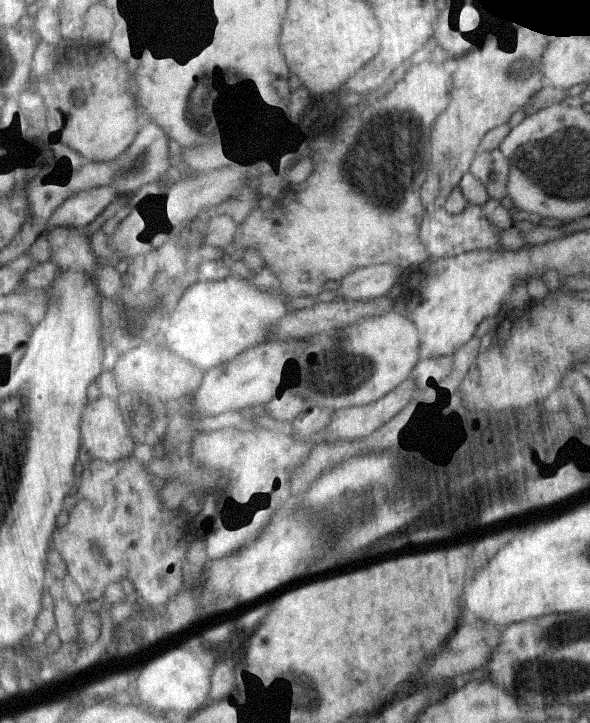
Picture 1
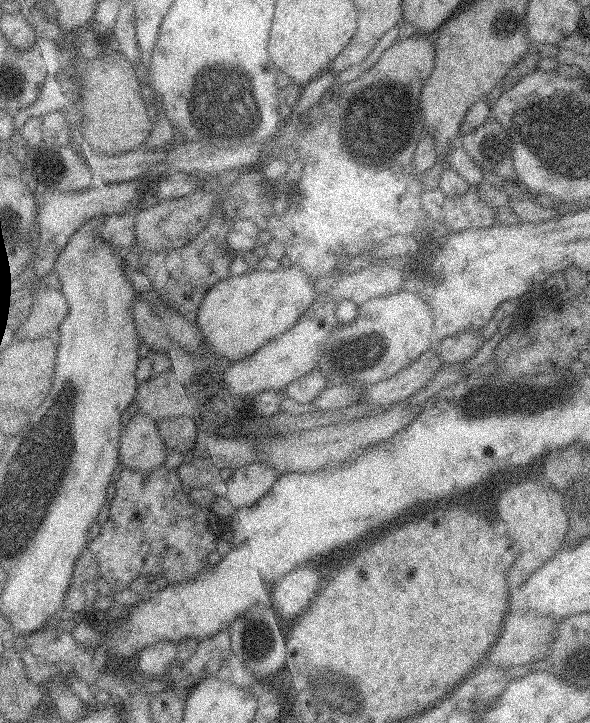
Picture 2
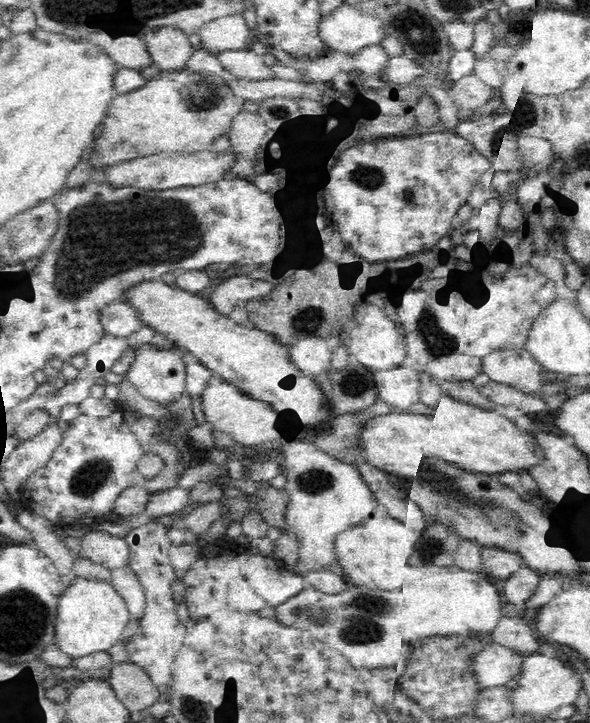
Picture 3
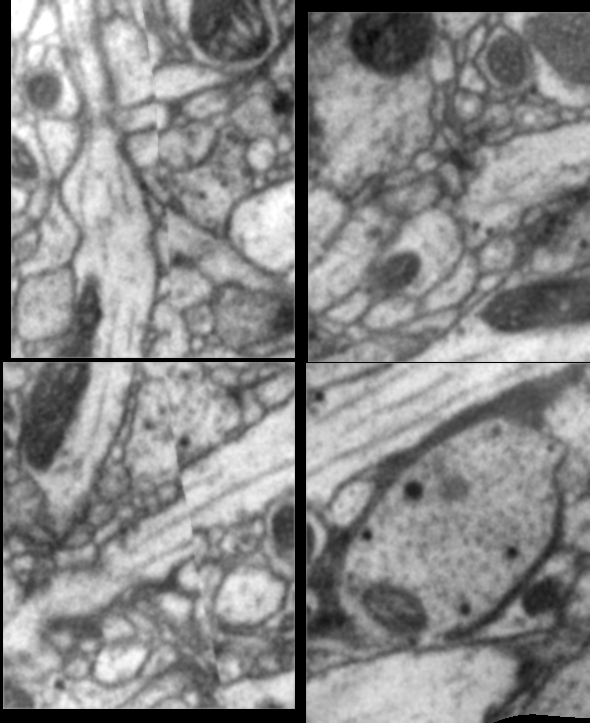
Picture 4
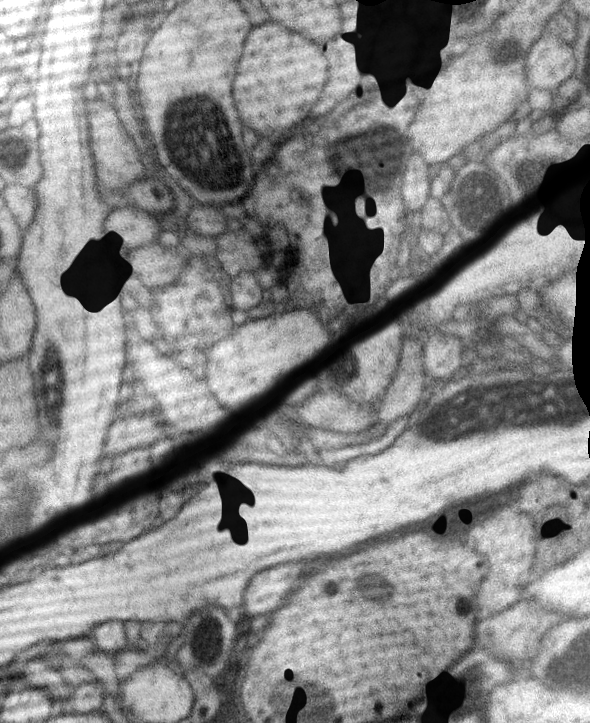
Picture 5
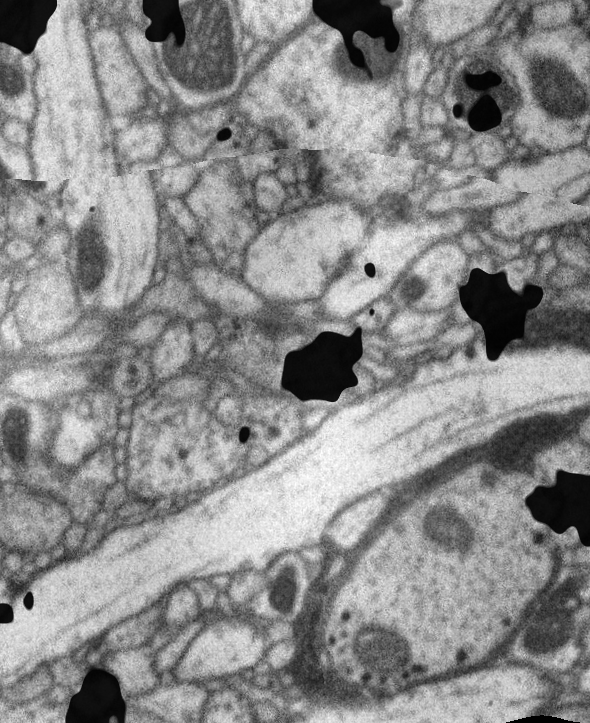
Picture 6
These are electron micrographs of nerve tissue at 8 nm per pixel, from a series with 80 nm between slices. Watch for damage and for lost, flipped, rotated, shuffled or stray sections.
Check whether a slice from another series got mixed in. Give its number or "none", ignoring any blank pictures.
3

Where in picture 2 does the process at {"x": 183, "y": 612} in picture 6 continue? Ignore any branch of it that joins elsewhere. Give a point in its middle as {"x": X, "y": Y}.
{"x": 153, "y": 663}

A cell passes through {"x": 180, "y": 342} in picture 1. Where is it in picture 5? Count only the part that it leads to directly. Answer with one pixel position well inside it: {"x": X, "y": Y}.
{"x": 251, "y": 371}

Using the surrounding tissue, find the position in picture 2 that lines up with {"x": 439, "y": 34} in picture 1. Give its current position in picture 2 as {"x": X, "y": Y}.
{"x": 413, "y": 3}

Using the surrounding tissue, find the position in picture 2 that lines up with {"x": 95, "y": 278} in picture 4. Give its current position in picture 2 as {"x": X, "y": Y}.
{"x": 81, "y": 352}

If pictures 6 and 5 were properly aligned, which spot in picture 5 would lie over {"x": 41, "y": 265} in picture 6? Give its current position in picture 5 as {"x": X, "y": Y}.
{"x": 4, "y": 356}

